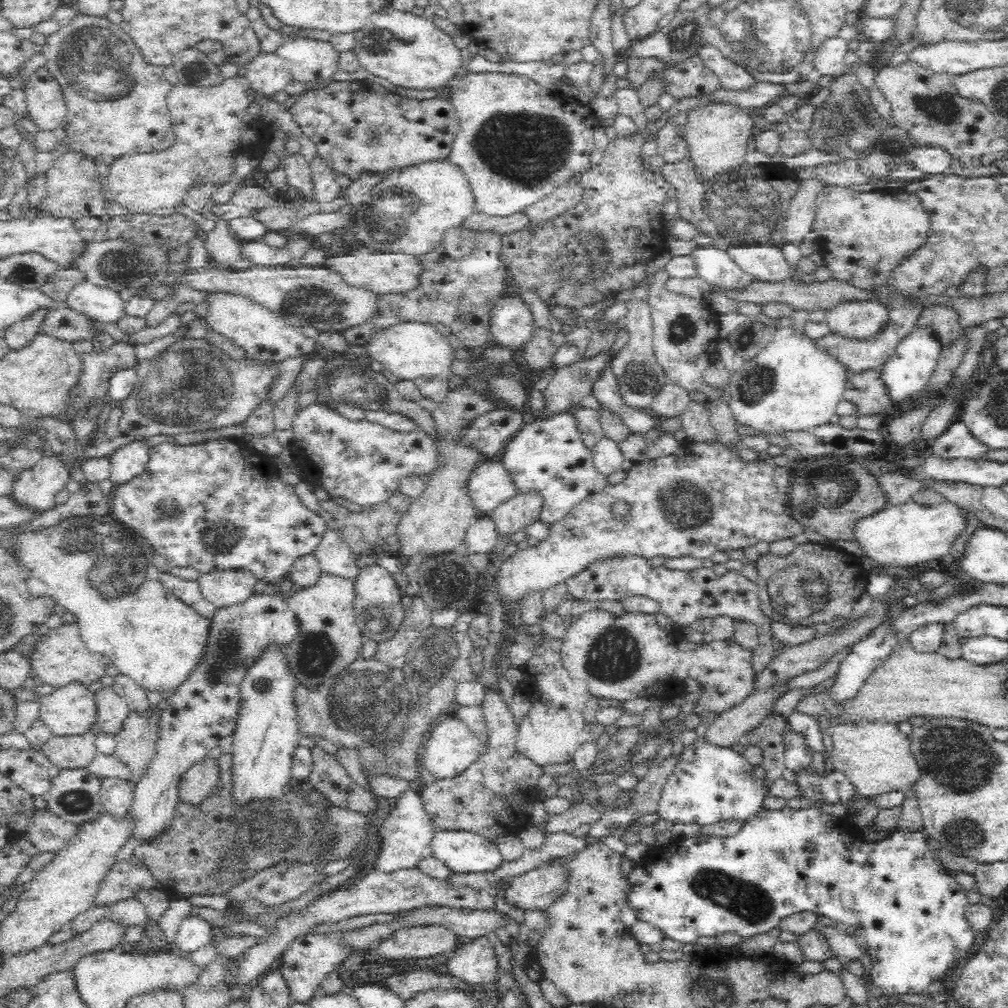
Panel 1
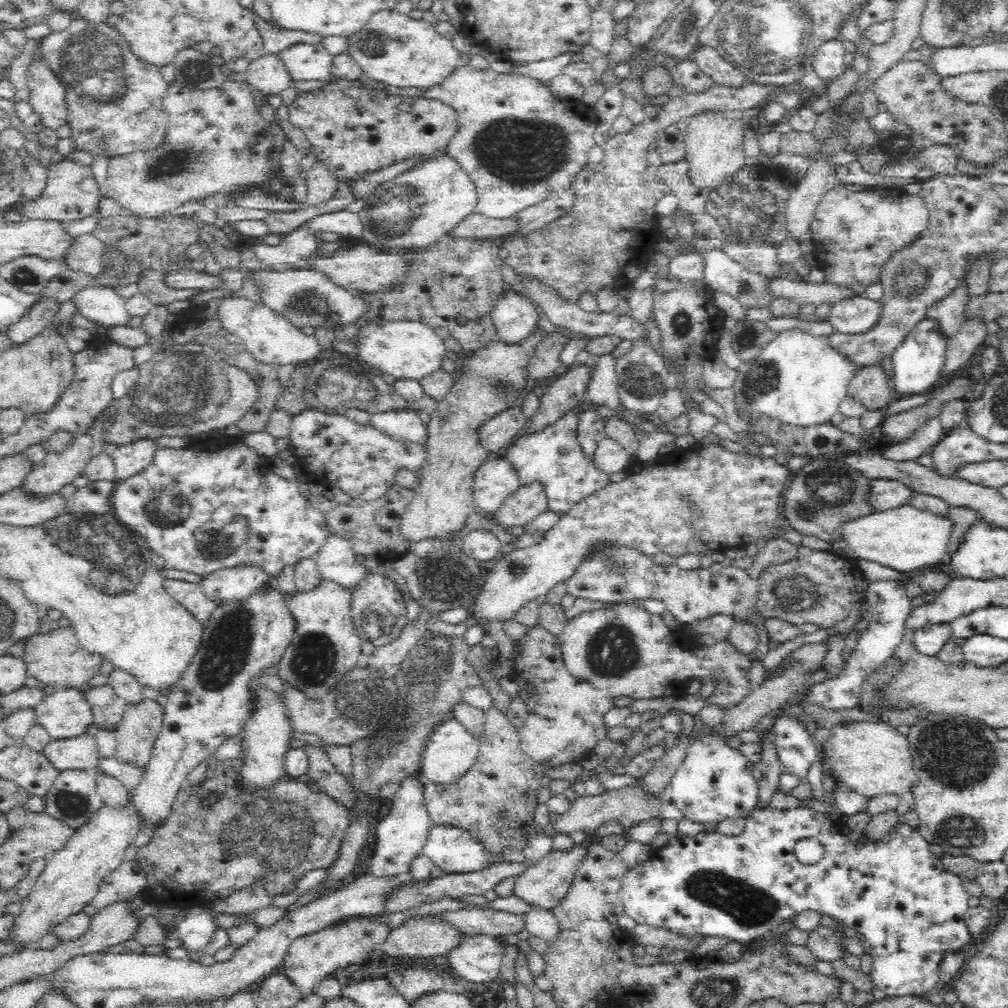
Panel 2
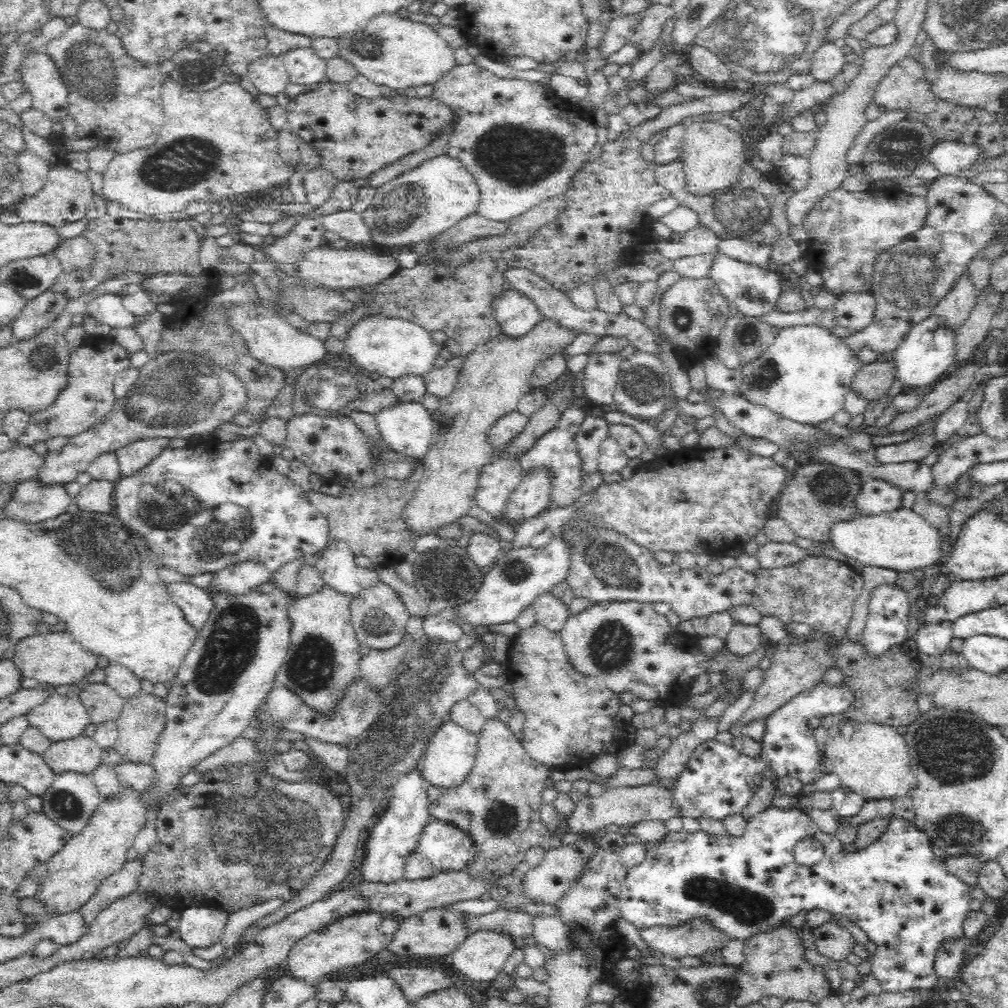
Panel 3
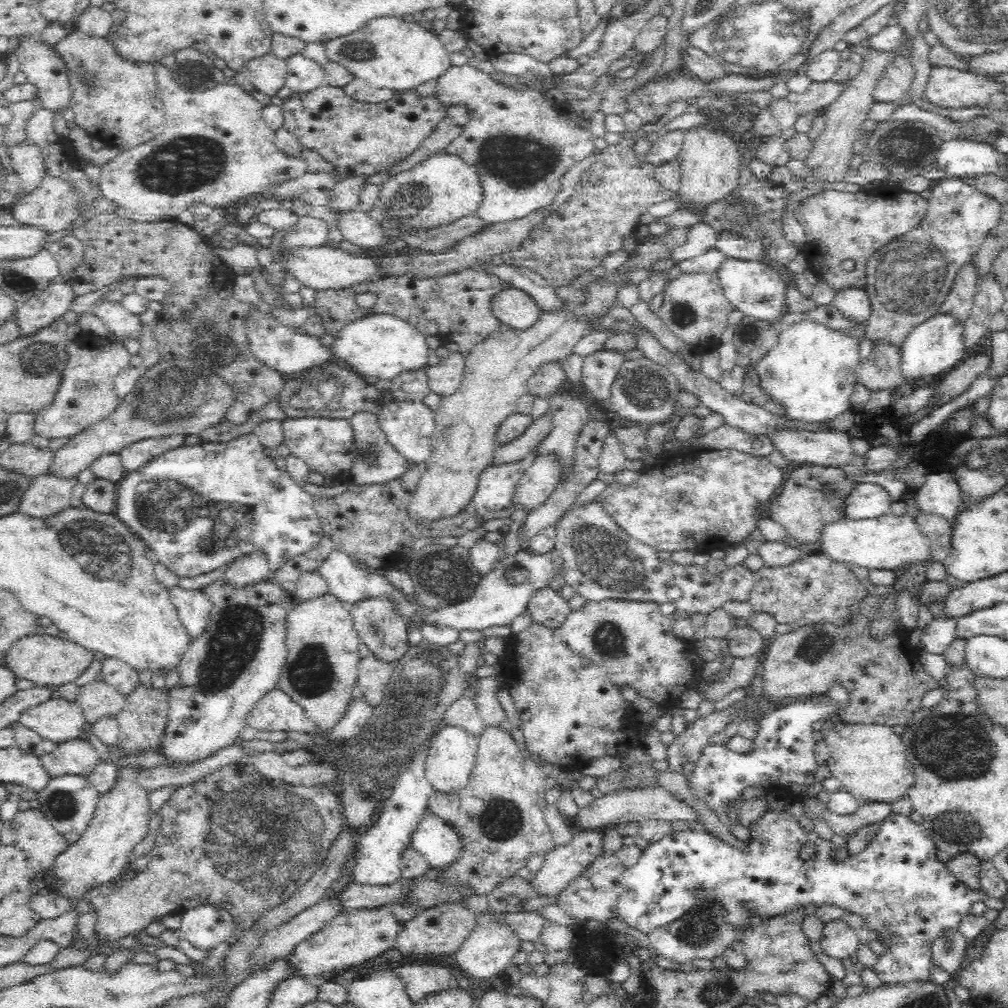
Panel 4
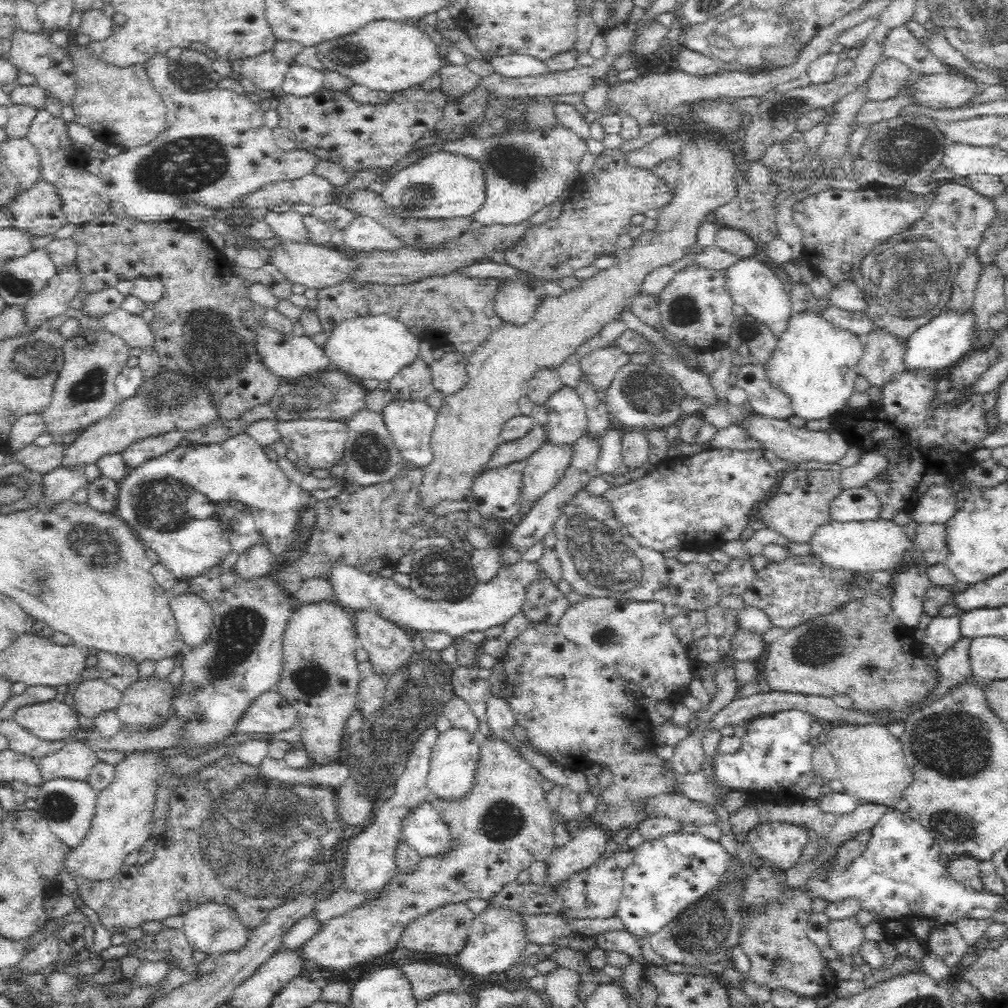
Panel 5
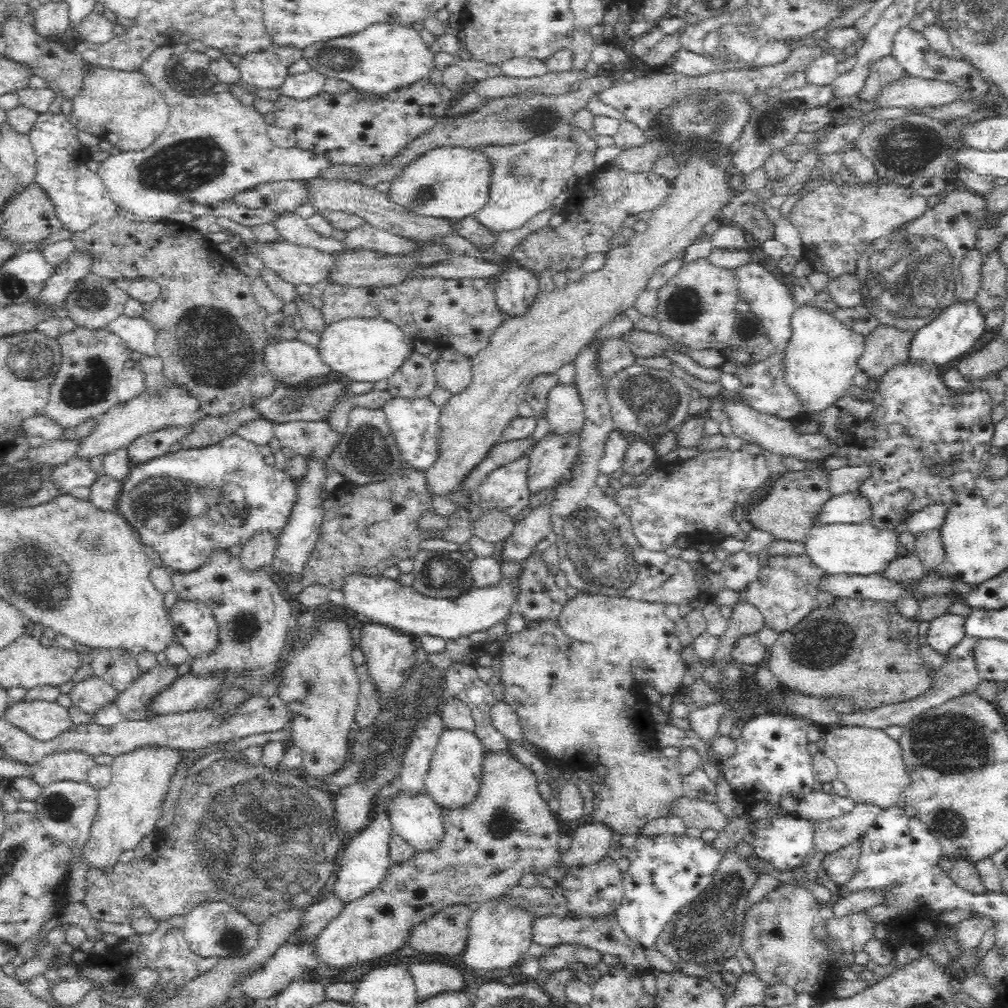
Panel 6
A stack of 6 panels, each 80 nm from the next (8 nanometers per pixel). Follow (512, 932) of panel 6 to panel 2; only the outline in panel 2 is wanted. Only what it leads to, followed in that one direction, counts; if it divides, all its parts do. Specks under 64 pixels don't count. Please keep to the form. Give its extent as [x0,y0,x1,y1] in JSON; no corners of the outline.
[447,935,504,984]

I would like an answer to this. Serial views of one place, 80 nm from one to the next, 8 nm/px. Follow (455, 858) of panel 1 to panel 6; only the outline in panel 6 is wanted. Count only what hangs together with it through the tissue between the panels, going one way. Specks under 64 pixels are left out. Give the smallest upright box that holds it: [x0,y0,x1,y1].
[389,795,446,854]

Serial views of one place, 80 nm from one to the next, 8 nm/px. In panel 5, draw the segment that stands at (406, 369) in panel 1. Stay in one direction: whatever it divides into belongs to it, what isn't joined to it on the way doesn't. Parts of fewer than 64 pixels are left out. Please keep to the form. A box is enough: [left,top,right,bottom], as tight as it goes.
[324,315,421,381]

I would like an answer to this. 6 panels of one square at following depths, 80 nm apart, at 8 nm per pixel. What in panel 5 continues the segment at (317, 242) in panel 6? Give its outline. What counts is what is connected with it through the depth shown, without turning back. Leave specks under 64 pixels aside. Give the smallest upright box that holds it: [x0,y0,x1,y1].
[262,209,306,242]

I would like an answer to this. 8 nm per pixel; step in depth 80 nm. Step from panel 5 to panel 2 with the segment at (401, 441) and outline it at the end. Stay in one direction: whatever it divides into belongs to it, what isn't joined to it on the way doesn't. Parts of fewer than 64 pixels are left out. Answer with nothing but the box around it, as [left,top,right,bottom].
[368,411,427,440]

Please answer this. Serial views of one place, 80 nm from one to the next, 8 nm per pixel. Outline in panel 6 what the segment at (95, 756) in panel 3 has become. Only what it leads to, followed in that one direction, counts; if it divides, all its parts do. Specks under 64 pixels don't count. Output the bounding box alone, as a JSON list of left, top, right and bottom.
[32,748,96,787]

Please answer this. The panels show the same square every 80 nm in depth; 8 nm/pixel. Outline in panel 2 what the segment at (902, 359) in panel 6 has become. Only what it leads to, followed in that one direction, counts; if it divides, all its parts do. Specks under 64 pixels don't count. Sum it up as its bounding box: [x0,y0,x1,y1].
[847,365,894,411]

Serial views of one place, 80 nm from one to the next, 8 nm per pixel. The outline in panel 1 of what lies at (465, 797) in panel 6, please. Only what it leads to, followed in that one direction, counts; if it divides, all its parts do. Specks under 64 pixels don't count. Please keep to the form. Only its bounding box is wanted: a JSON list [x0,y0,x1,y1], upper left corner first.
[423,714,481,780]

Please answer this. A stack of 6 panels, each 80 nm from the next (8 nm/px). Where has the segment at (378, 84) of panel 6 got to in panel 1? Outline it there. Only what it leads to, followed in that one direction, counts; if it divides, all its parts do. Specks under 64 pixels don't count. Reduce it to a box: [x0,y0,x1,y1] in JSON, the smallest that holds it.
[353,6,463,90]

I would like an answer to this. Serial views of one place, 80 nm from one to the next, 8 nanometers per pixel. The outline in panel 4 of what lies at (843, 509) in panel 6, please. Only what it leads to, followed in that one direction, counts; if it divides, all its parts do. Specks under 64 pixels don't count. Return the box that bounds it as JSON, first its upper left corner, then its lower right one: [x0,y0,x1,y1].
[846,482,895,519]

